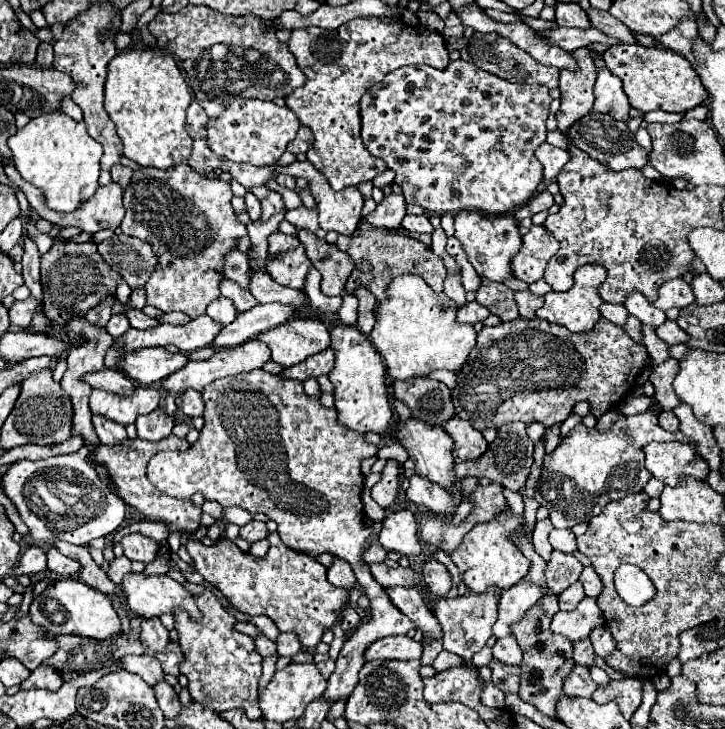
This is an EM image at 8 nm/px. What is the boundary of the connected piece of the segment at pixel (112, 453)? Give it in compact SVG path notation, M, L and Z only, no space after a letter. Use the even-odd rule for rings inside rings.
M169 435L167 439L159 441L159 443L151 443L151 441L143 441L143 439L135 439L135 441L123 441L123 445L119 445L119 449L111 449L107 445L101 445L95 451L95 459L103 465L107 465L107 471L111 471L111 479L117 485L117 495L127 501L129 505L133 505L139 513L143 513L147 519L151 521L161 521L165 523L171 531L179 531L179 533L193 533L199 529L199 507L195 507L191 501L185 499L175 499L169 497L165 493L159 493L159 489L155 485L149 483L147 475L145 475L145 467L149 457L153 457L159 451L165 449L177 449L177 451L185 451L189 449L187 439L179 439L175 435Z

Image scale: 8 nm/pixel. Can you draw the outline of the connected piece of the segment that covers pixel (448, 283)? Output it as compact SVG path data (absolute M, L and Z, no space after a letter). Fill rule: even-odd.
M447 275L447 279L445 279L445 295L447 295L449 299L453 299L457 307L463 307L463 305L467 303L467 299L465 299L465 289L463 289L463 285L461 285L461 277L459 277L459 275L455 275L455 277Z

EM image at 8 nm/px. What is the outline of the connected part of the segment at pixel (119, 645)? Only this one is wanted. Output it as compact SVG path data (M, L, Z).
M133 617L131 619L131 633L125 637L123 633L111 637L111 639L105 639L105 641L97 641L97 639L87 639L87 637L79 637L79 635L57 635L55 637L57 641L57 651L47 657L43 661L43 665L49 665L49 667L55 667L59 671L59 675L63 677L63 681L71 681L75 679L75 675L81 675L81 673L87 673L91 669L101 669L101 667L107 667L115 661L119 661L121 657L125 655L143 655L143 653L151 653L149 649L143 649L141 641L139 641L139 617Z

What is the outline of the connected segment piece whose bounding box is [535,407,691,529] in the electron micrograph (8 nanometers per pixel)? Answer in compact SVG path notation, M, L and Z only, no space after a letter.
M649 407L645 413L619 419L605 433L577 425L553 453L545 455L535 499L539 505L549 509L549 519L559 529L571 529L581 521L589 521L591 517L599 515L607 503L643 491L645 483L653 477L643 465L643 445L651 441L681 441L691 444L691 440L681 437L681 433L667 433L661 429L653 407Z

